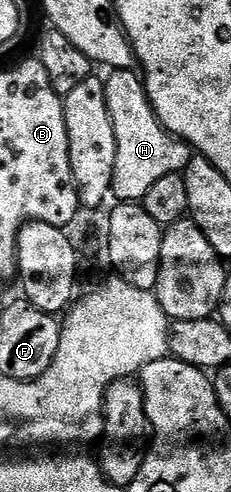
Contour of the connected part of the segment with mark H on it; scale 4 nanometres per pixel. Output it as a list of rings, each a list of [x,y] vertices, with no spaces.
[[[112,69],[108,75],[103,78],[106,111],[110,111],[110,123],[114,123],[114,143],[118,143],[111,196],[120,203],[140,203],[157,179],[171,173],[183,174],[184,168],[193,159],[194,150],[162,127],[139,72]]]

